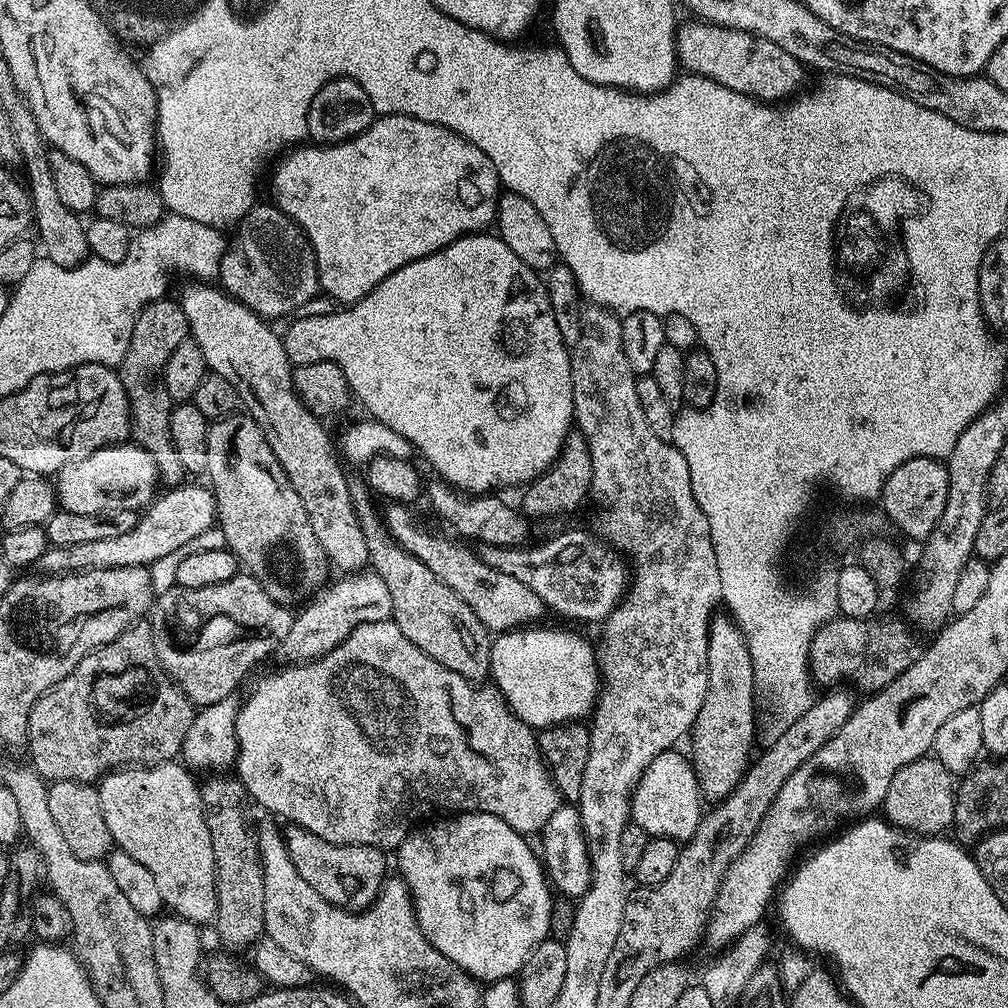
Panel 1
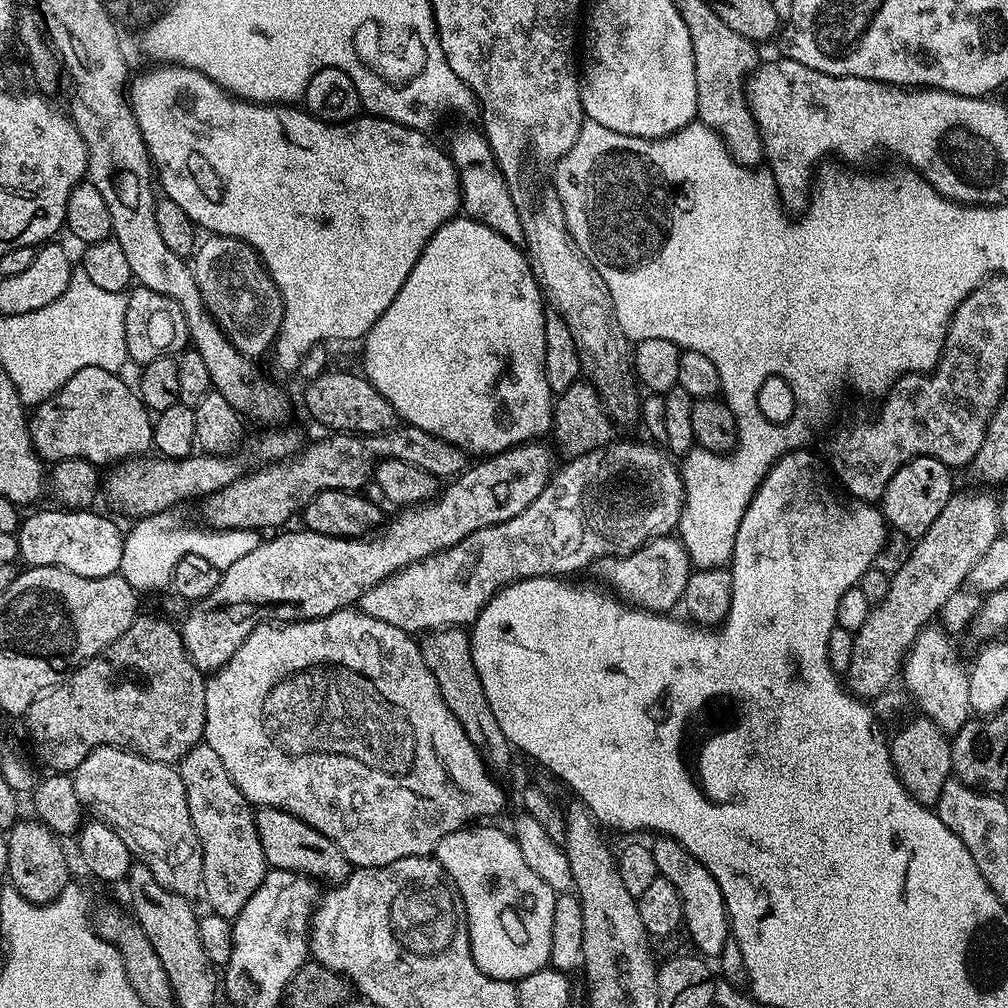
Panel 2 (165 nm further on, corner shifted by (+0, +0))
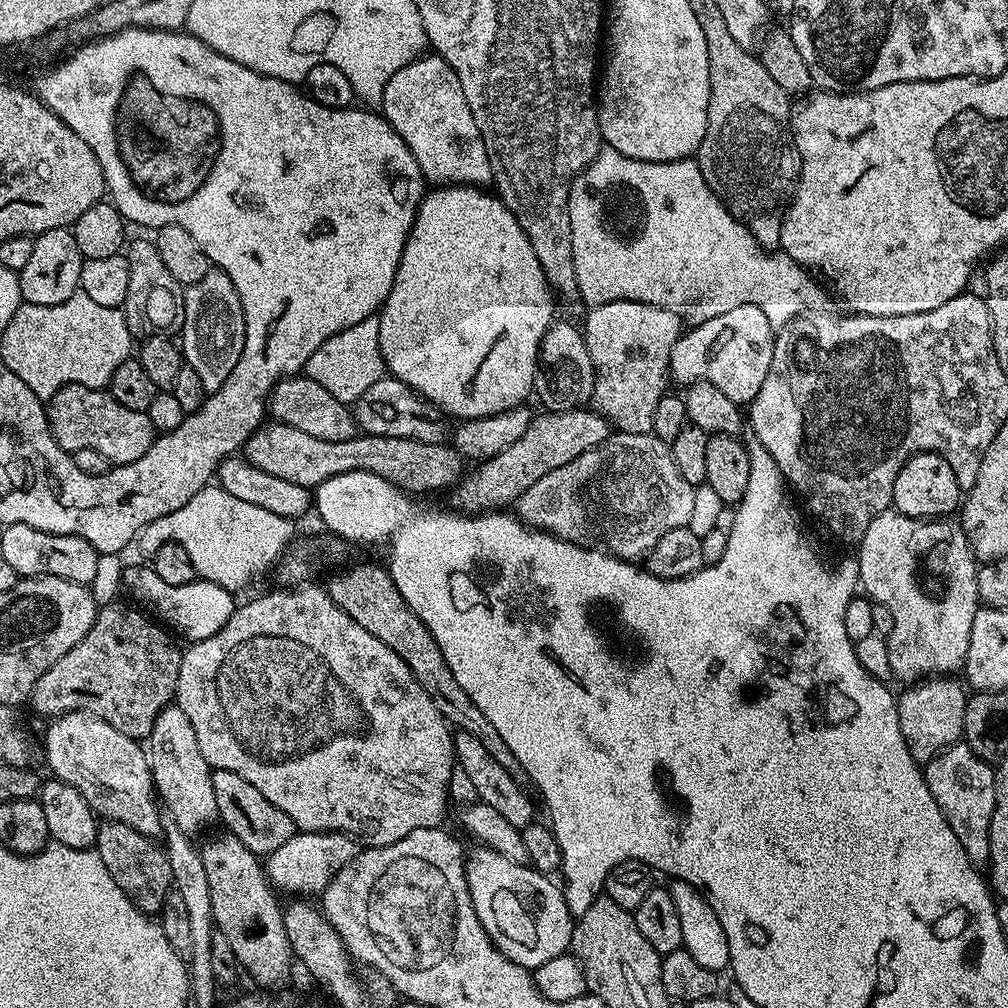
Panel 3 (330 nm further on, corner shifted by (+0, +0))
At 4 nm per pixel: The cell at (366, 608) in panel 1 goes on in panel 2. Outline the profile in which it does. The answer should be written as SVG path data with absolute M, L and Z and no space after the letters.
M620 438L613 443L602 446L598 450L590 450L581 456L571 457L565 463L568 464L565 468L557 467L555 469L554 475L542 490L542 494L538 494L538 498L534 498L534 502L530 502L530 506L526 506L526 510L522 510L520 514L514 514L514 518L504 522L474 530L474 534L462 538L462 542L458 542L441 552L435 552L432 556L422 558L413 564L408 564L405 568L400 568L385 577L384 580L379 580L377 584L365 589L358 600L359 607L366 614L370 614L382 622L390 622L390 626L398 626L398 630L409 634L417 634L416 632L422 628L424 628L423 630L440 630L447 626L468 626L475 621L476 615L480 613L480 609L484 607L486 601L503 588L505 584L510 584L514 580L525 580L530 576L563 577L565 574L572 574L568 572L574 572L578 568L586 567L588 563L589 567L593 562L600 560L604 556L628 556L631 552L638 551L642 545L654 538L673 535L680 527L680 515L684 509L684 479L680 477L680 468L671 464L673 461L667 451L661 450L659 452L656 449L659 447L655 443L647 443L639 444L636 440L623 440L623 438Z

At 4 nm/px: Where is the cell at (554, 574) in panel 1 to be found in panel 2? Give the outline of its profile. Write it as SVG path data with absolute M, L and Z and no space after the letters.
M670 535L654 538L628 556L604 556L595 561L595 568L597 574L605 580L603 583L619 599L637 608L645 608L648 612L668 614L673 611L671 608L675 604L677 607L681 603L694 565L682 541Z

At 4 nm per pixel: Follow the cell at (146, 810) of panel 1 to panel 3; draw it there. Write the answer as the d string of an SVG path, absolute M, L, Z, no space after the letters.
M68 712L64 716L57 716L51 721L48 733L43 733L44 758L46 768L49 768L55 779L74 786L86 798L97 817L104 820L117 820L126 826L134 826L142 834L153 838L162 832L162 808L158 803L156 786L152 781L152 771L148 765L148 757L141 741L122 734L122 730L114 730L110 722L98 718L89 712Z

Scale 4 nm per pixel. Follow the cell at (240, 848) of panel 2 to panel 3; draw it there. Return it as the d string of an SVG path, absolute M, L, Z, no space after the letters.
M169 706L158 714L154 730L146 737L146 755L152 771L152 781L156 786L156 795L170 815L171 823L177 824L183 832L196 834L199 828L207 824L216 824L218 802L214 802L214 769L202 758L202 749L198 746L198 734L190 726L190 718L182 710Z

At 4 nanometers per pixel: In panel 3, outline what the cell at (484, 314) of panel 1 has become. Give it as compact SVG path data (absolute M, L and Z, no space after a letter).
M480 186L433 187L420 202L394 286L378 313L385 369L457 421L521 407L534 392L540 343L554 319L552 300L552 287L538 266L530 238L499 196Z

